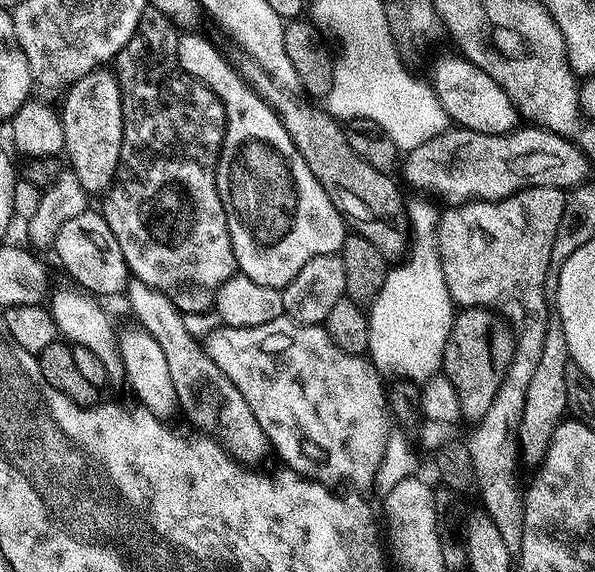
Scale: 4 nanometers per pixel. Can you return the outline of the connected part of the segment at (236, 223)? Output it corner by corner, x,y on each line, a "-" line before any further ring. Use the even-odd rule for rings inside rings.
184,34
181,35
178,42
178,62
180,63
181,70
193,76
198,82
205,84
222,102
222,106
226,110
226,130
224,131
224,141
220,147
220,161
216,163
216,181
218,182
218,198
222,198
222,206
226,210
226,222
230,230
230,242
234,246
236,267
243,276
250,278
258,286
282,290
296,277
298,270
302,270
302,266
306,266
306,262
310,262
310,258
318,258
318,254
330,254
334,256
339,253
340,249
344,246
346,235
344,224
346,225
346,217
334,206
334,202
330,202
330,194
326,194
322,182
318,182
318,178
314,178
314,174
310,174
310,166
306,166
306,162
302,158
302,154
298,154
294,142
290,142
290,134
286,134
286,126
282,126
278,114
274,114
272,107
243,80
234,67
232,60
231,62
228,61
206,37
187,36
187,34

